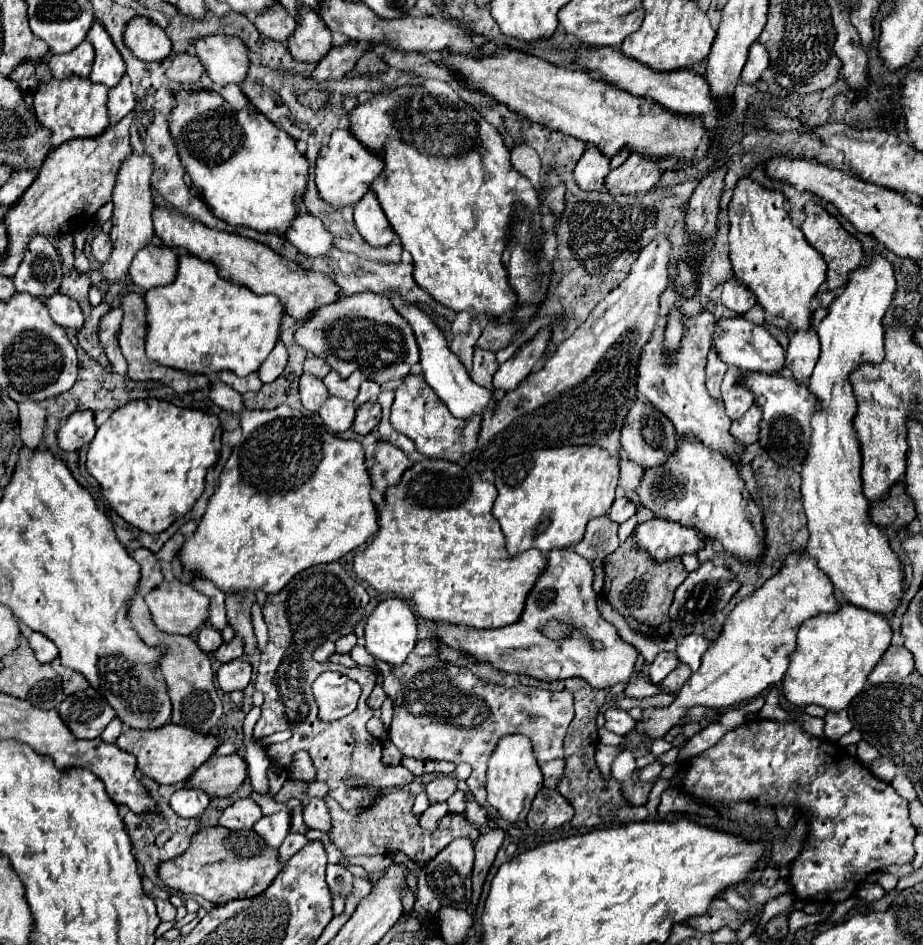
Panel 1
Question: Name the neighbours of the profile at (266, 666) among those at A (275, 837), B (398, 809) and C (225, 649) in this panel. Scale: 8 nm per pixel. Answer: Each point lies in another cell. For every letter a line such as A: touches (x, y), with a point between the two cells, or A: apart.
A: apart
B: touches (367, 805)
C: apart

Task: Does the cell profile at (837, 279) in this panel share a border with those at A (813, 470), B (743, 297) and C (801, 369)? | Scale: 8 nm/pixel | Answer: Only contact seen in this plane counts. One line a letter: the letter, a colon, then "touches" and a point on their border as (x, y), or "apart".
A: touches (848, 277)
B: apart
C: apart

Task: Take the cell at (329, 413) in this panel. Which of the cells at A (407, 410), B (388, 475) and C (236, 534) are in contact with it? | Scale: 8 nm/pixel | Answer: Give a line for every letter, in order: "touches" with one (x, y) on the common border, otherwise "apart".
A: apart
B: apart
C: touches (325, 425)

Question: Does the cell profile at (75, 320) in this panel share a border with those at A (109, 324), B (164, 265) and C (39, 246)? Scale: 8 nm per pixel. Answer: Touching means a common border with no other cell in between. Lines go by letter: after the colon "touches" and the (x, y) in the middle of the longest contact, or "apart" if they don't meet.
A: apart
B: apart
C: touches (51, 296)

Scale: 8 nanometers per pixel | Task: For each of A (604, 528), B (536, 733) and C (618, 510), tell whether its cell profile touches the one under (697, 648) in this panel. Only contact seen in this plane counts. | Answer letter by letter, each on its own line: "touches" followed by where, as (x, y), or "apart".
A: apart
B: apart
C: apart

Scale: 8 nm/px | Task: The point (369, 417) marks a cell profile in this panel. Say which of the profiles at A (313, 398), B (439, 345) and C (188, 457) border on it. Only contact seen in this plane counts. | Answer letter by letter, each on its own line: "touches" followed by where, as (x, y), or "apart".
A: apart
B: apart
C: apart

